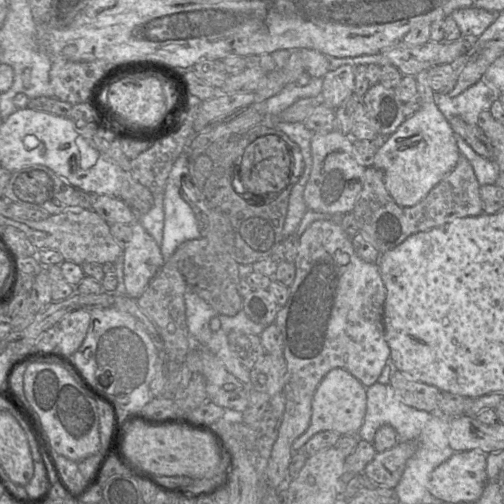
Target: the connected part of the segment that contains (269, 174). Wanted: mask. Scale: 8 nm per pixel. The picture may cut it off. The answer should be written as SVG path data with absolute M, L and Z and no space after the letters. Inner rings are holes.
M267 134L256 138L245 148L238 161L238 169L246 192L263 195L281 190L288 184L295 185L303 173L304 161L298 144L290 140L286 142L278 135Z

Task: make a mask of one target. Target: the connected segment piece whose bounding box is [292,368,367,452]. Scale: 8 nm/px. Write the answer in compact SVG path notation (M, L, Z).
M343 368L330 370L319 383L312 400L312 415L308 429L292 444L292 451L302 448L307 441L321 431L335 431L340 435L357 435L361 428L367 408L367 388L351 373Z

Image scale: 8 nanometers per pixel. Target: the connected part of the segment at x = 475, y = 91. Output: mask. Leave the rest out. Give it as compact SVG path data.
M484 77L456 97L435 93L438 109L450 120L457 116L471 125L477 125L479 114L489 111L500 90Z

